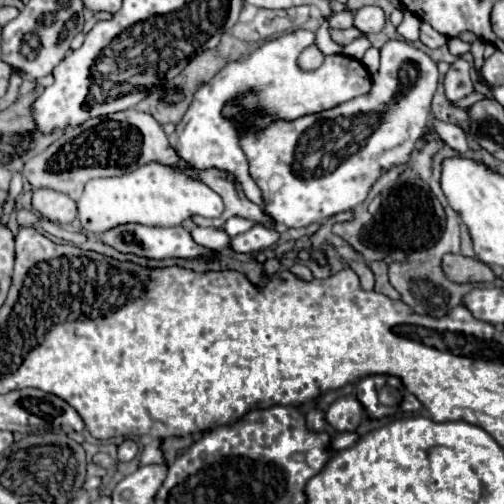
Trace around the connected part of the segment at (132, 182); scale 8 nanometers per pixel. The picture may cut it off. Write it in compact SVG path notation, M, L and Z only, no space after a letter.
M151 161L133 173L121 177L93 179L87 183L83 197L77 201L79 221L89 233L103 233L121 223L143 223L155 227L181 225L193 215L219 217L221 197L203 181L185 175L181 169Z

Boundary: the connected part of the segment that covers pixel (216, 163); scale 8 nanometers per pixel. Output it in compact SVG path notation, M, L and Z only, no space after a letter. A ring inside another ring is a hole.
M297 29L283 37L263 43L243 61L227 63L207 85L203 85L195 93L191 107L177 123L177 129L169 135L171 149L175 149L175 153L179 153L185 165L191 169L215 167L219 171L231 173L241 183L245 195L253 203L261 205L263 203L261 189L257 189L255 181L251 179L247 157L239 145L241 131L249 131L251 127L263 129L277 119L295 121L311 113L321 113L349 99L365 95L371 89L371 75L365 69L365 65L345 55L325 57L319 69L301 71L297 65L297 57L305 47L313 43L315 43L315 33ZM233 103L239 103L241 107L237 117L247 119L243 127L239 127L233 117L227 117L223 113L223 107Z

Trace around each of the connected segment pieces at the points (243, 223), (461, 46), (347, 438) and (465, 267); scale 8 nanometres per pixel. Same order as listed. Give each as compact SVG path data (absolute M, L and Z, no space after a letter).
M233 217L233 219L229 219L229 221L225 223L225 231L227 231L229 237L235 237L235 235L239 235L239 233L245 233L245 231L251 229L251 227L253 227L251 221L247 221L247 219L237 219L237 217Z
M459 37L450 38L449 43L447 43L447 47L449 47L449 51L453 53L453 55L465 55L465 53L469 53L469 49L471 49L471 43L465 43L465 41L461 41Z
M335 433L335 435L333 435L333 449L335 449L335 451L349 449L351 445L355 445L357 439L359 439L357 433Z
M443 255L441 267L447 279L455 283L489 283L495 279L495 273L485 263L463 255Z

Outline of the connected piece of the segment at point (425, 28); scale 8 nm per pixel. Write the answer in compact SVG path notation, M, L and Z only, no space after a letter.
M421 23L421 41L429 47L429 49L437 49L443 47L443 35L437 33L431 25Z

